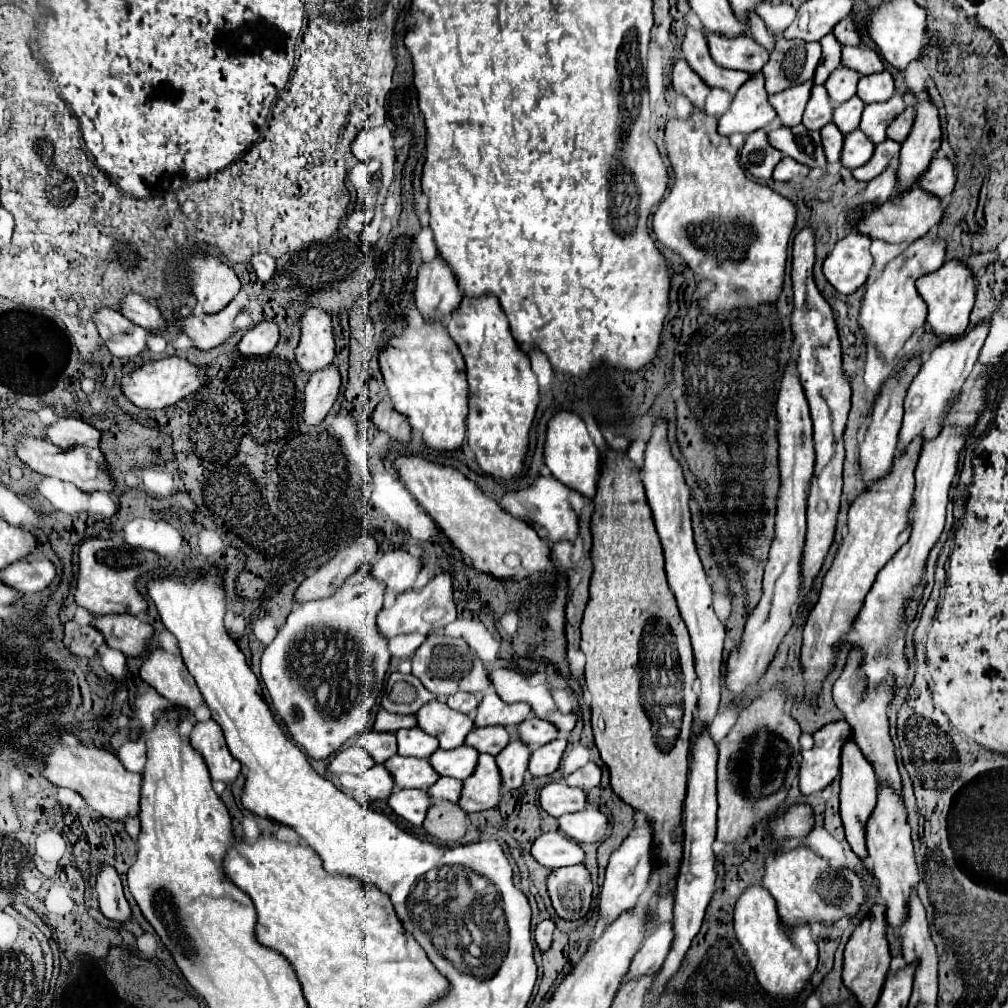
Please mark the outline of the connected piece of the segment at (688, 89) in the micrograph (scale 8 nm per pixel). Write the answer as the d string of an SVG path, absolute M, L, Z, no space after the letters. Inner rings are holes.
M678 59L672 67L672 87L686 95L694 107L704 109L704 99L710 93L710 87L702 83L702 79L692 71L692 67L686 63L686 59Z

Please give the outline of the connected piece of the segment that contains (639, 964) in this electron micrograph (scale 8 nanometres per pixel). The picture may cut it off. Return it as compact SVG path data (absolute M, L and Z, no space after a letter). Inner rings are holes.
M662 923L654 929L650 937L646 937L642 949L632 957L632 963L628 967L626 977L622 979L622 985L630 979L638 979L642 975L652 975L662 965L662 959L666 959L672 943L672 923Z

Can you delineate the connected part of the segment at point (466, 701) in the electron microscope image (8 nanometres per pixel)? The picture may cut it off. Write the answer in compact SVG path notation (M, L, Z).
M460 691L460 693L454 693L454 695L448 697L448 707L454 709L454 711L460 711L464 715L472 715L478 707L478 701L472 693L462 693Z

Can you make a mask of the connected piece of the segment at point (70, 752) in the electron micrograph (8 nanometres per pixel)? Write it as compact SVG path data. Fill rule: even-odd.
M66 743L52 745L52 753L46 757L44 775L58 787L78 791L88 805L106 819L124 821L126 817L138 817L142 773L126 771L120 759L110 751L96 747L72 747Z

